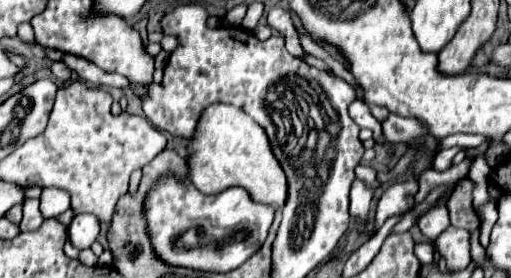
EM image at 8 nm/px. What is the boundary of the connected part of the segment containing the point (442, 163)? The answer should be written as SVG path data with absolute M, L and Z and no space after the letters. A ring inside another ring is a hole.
M454 146L448 149L439 151L432 162L432 168L442 172L452 167L452 159L462 148Z

